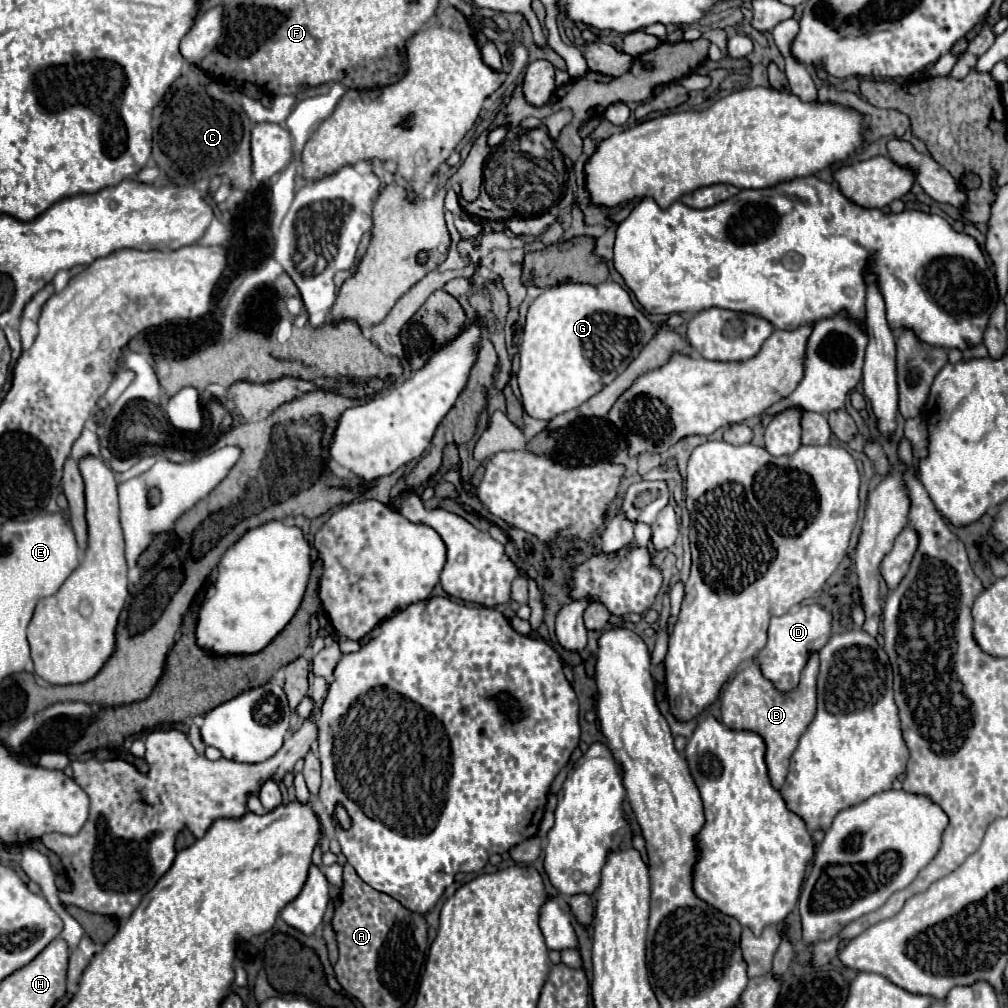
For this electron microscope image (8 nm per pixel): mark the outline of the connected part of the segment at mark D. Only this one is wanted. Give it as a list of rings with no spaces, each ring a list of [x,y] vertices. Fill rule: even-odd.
[[[820,603],[798,605],[780,617],[772,617],[768,625],[768,643],[756,655],[762,675],[774,683],[776,691],[788,693],[798,687],[800,673],[810,657],[810,653],[820,651],[832,635],[832,611],[824,609]]]

